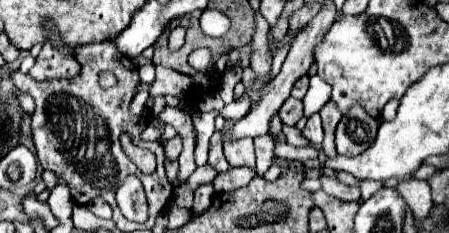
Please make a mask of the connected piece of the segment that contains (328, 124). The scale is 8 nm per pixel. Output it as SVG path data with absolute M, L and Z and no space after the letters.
M332 99L320 109L320 115L322 115L322 125L324 125L324 143L322 143L322 149L324 153L334 159L336 157L336 147L334 147L334 131L336 131L336 125L342 117L340 109L332 103Z

